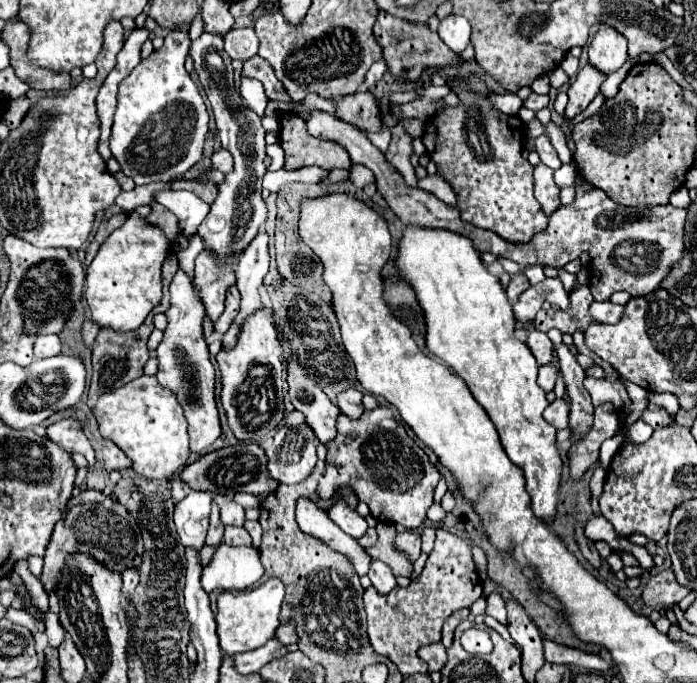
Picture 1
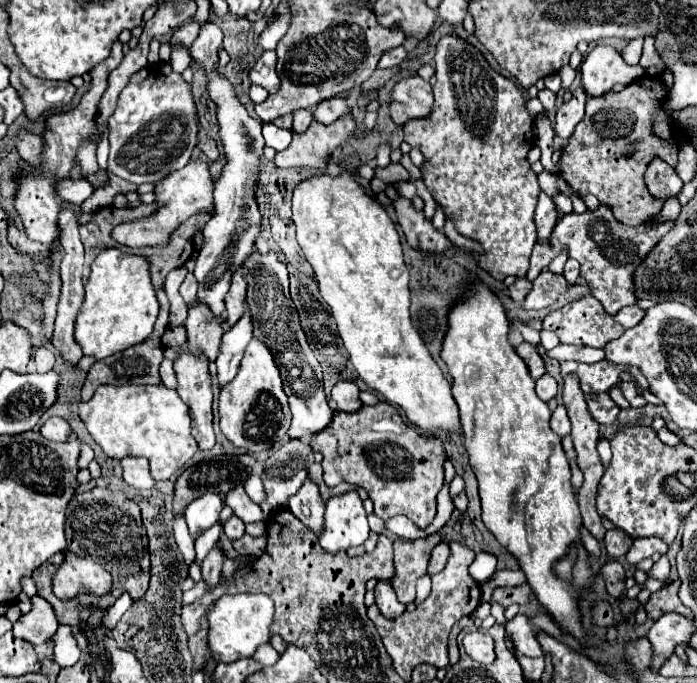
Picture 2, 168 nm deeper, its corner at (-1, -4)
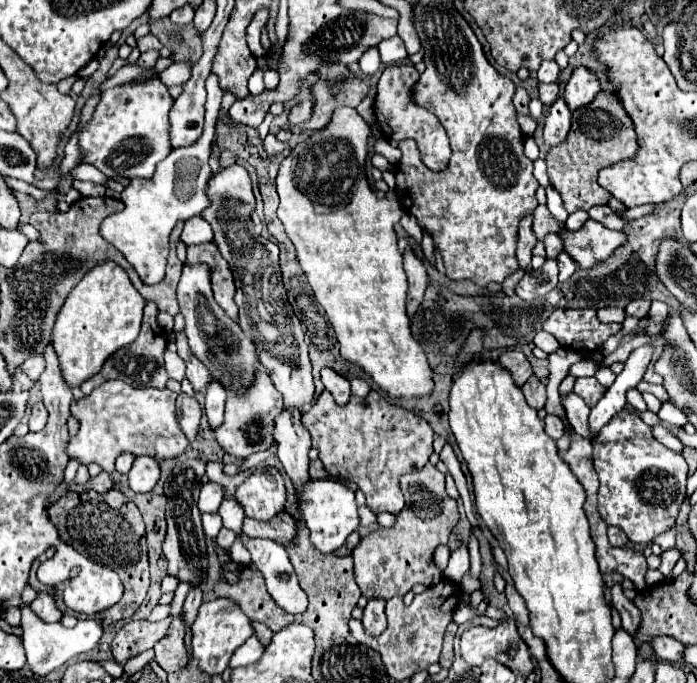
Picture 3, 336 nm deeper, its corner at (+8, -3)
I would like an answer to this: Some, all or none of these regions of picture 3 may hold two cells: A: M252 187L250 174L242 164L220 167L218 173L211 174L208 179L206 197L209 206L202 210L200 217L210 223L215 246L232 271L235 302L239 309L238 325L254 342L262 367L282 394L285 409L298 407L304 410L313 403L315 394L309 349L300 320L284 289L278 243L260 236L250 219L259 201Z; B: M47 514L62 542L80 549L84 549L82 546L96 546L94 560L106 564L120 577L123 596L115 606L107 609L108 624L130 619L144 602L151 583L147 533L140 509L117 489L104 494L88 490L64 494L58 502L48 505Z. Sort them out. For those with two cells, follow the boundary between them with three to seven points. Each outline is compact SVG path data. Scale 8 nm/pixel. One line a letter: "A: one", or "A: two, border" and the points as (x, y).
A: one
B: one

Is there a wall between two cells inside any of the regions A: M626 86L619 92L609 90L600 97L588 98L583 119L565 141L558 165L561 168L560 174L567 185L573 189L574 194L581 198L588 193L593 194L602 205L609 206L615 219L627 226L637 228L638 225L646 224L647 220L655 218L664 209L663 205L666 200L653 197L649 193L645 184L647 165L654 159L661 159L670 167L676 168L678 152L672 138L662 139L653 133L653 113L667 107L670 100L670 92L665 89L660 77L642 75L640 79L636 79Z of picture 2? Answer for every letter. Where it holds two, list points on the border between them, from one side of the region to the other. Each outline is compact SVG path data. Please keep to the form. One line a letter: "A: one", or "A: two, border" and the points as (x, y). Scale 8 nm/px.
A: one

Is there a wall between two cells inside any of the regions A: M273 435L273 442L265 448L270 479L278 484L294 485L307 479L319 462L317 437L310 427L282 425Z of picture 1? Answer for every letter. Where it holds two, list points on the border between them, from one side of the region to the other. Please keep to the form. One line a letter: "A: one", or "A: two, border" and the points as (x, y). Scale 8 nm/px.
A: one

